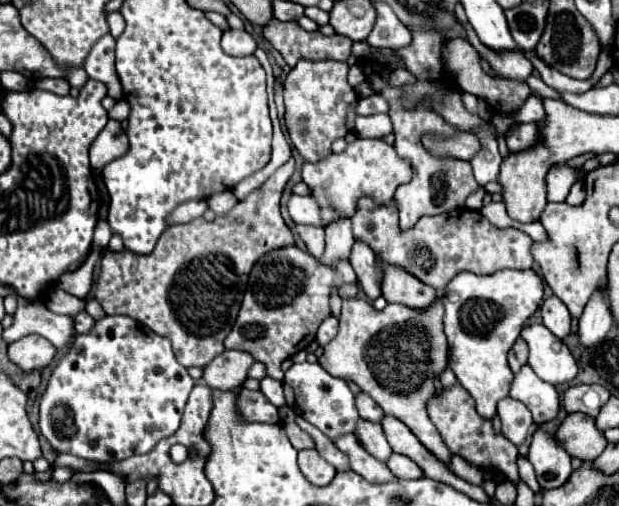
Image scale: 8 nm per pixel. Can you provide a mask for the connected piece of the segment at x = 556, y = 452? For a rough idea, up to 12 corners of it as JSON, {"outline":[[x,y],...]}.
{"outline":[[537,425],[527,459],[543,489],[561,487],[573,471],[555,433]]}

